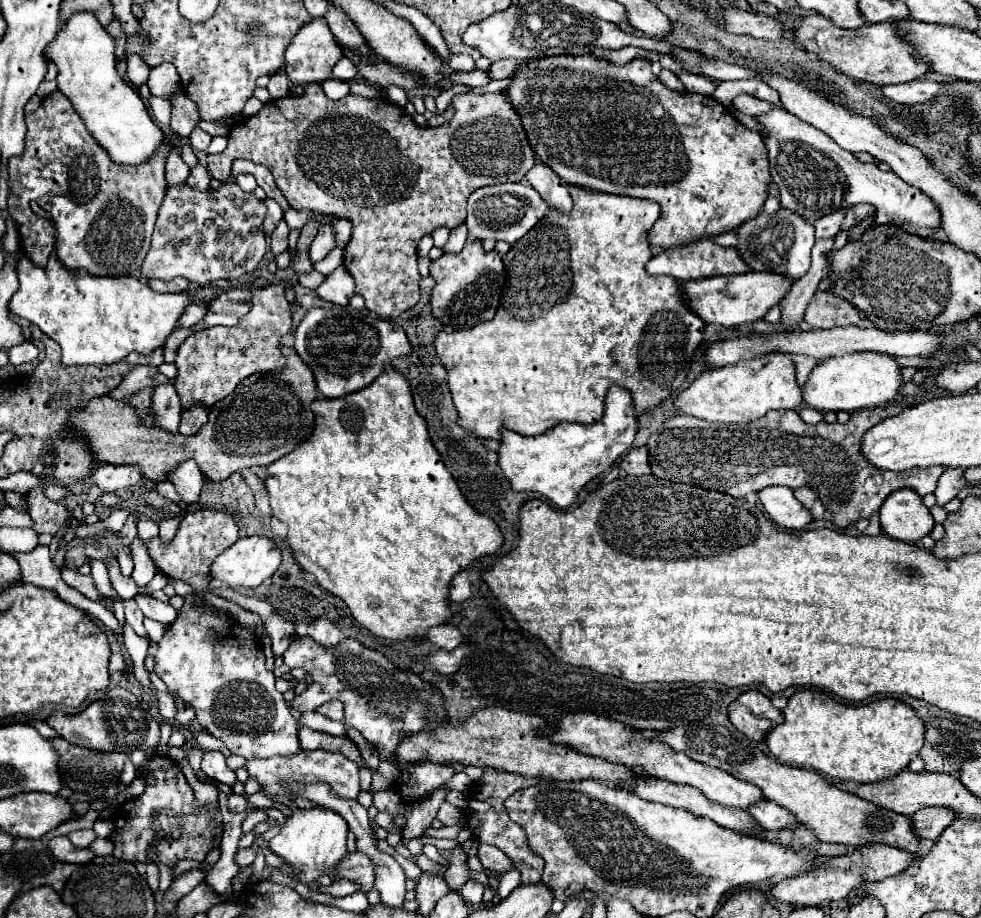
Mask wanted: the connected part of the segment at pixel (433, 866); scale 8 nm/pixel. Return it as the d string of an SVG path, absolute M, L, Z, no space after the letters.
M419 854L419 856L415 856L413 858L413 862L421 868L421 870L427 870L427 872L433 872L433 870L437 870L437 872L445 872L445 866L441 866L441 864L437 864L437 862L433 862L433 860L429 860L425 854Z

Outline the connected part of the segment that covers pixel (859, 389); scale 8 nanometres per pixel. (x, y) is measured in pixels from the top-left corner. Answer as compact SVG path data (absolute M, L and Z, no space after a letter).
M857 352L849 356L829 358L817 364L803 388L803 402L819 412L855 412L861 408L879 408L899 400L899 390L903 388L903 384L905 380L901 366L895 358L877 352Z

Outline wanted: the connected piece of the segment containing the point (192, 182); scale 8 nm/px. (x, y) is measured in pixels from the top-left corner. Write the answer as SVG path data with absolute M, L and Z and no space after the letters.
M201 164L193 166L193 168L191 168L191 174L187 176L189 186L193 186L193 188L197 188L197 190L209 190L209 180L211 180L211 176L209 176L207 168L203 168Z

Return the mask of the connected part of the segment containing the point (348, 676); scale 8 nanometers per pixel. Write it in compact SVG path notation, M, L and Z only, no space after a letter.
M295 636L283 654L283 662L291 668L303 668L313 680L305 692L293 698L293 708L313 712L333 698L341 700L345 706L343 724L359 730L367 742L375 744L381 760L397 762L395 750L403 738L415 732L429 732L449 722L447 708L437 688L421 680L415 672L399 670L381 652L365 648L353 638L343 638L337 646L325 648L309 640L309 636Z

